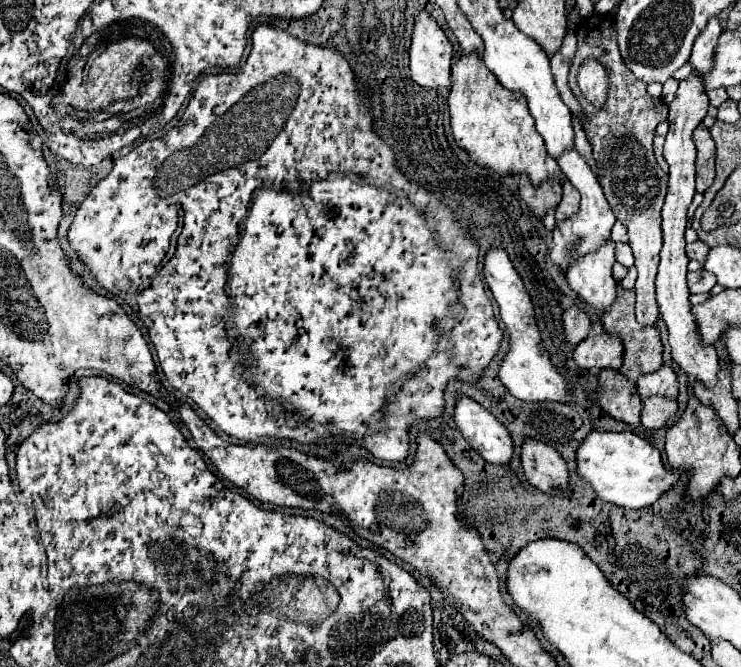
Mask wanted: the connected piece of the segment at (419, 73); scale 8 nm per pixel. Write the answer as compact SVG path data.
M421 11L415 21L413 29L413 41L411 41L411 79L423 87L437 89L437 87L451 87L451 43L447 35L441 31L441 27L433 21L433 17L427 11Z

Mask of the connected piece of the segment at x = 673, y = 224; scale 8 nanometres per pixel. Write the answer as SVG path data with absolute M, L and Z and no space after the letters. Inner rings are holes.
M691 71L689 77L679 81L679 89L675 99L669 103L669 133L665 141L665 161L669 165L669 189L665 197L665 205L661 211L663 217L663 249L661 249L661 263L657 273L657 305L665 325L669 329L669 345L673 349L675 363L693 379L703 381L705 385L713 387L717 383L719 373L719 357L713 345L701 341L699 325L691 313L689 301L689 287L687 287L687 255L685 255L685 225L687 225L687 209L695 195L695 157L697 149L693 143L693 131L707 115L709 97L705 87L701 87L701 75Z

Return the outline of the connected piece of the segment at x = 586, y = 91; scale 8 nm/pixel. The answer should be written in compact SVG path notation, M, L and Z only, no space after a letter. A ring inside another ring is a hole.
M587 59L581 65L579 75L577 75L577 85L579 85L581 93L585 95L585 99L593 107L605 105L607 89L609 89L609 79L607 79L605 67L597 59Z

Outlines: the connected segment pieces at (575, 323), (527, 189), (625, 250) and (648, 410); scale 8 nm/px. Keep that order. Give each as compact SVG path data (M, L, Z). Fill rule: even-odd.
M573 305L569 307L565 313L563 313L563 323L565 323L565 335L567 335L567 341L571 345L579 345L587 335L589 335L589 329L591 329L591 319L589 315Z
M521 173L519 179L519 193L527 207L535 213L535 217L541 219L547 209L555 209L557 203L561 201L561 183L557 179L547 179L547 183L533 185L525 173Z
M615 243L616 261L629 268L634 265L634 256L629 244Z
M651 395L643 401L641 423L647 429L663 427L677 413L677 399L665 399L663 395Z

